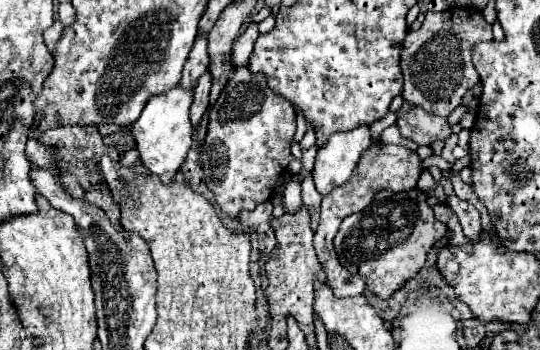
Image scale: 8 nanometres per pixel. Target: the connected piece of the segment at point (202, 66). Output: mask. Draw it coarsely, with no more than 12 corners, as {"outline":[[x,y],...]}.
{"outline":[[198,36],[180,86],[194,90],[208,70],[208,38]]}

